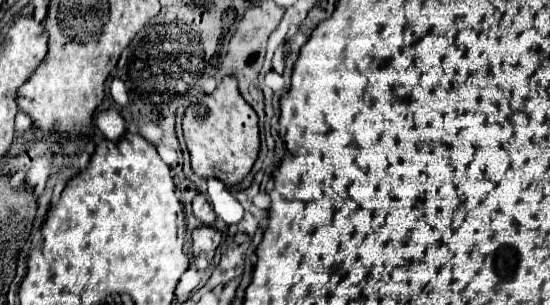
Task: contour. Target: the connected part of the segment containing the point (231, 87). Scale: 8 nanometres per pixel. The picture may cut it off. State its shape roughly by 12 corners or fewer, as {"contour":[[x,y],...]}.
{"contour":[[236,82],[214,120],[182,122],[192,170],[240,184],[260,152],[258,116]]}

